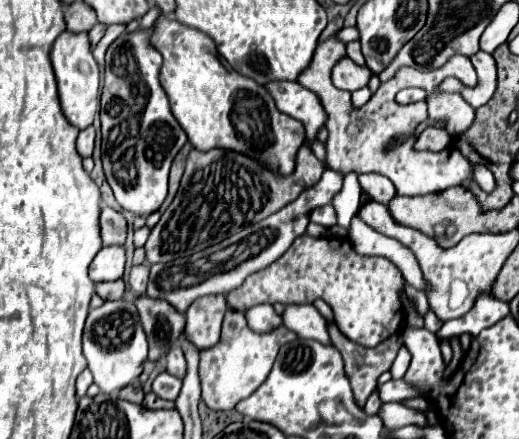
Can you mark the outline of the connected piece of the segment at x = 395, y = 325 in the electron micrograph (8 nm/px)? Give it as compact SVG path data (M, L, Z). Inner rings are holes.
M308 234L298 236L294 240L294 244L288 248L288 252L284 252L274 264L270 264L268 268L254 272L252 276L248 276L248 280L244 280L244 284L236 290L232 290L226 300L228 306L232 306L238 312L246 312L250 306L268 302L282 302L282 304L312 304L316 298L324 298L324 302L332 308L336 324L340 328L340 332L350 338L352 342L366 346L366 348L374 348L380 342L388 340L388 336L394 336L402 330L404 325L404 310L400 304L400 292L402 292L404 280L400 270L382 256L360 256L354 252L352 244L348 238L336 238L336 236L322 236L322 238L312 238Z

